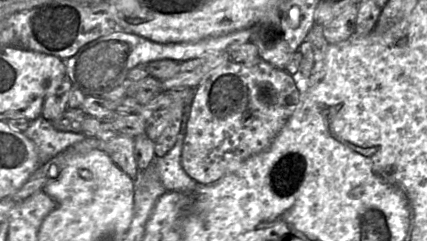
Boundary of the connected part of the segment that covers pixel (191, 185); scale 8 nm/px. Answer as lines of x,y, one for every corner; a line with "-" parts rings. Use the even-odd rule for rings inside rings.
186,106
181,131
174,147
163,157
156,157
153,161
159,179
167,191
194,192
198,187
198,182
187,175
181,164
181,153
189,111
189,106

